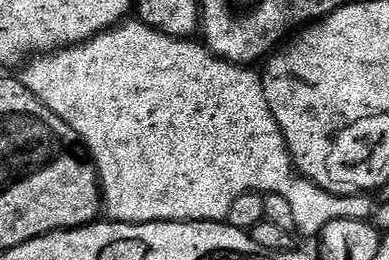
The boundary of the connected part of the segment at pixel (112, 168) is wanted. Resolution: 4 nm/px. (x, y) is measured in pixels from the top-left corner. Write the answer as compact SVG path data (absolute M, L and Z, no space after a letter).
M123 22L116 28L109 28L106 32L101 32L99 36L93 36L84 44L73 44L70 48L59 48L53 52L35 55L21 69L23 72L20 72L20 79L26 89L40 102L44 102L44 106L48 106L48 110L52 110L52 114L64 118L64 122L68 122L68 126L72 126L72 130L76 130L76 134L85 144L86 150L94 162L94 169L98 172L98 182L102 186L102 207L105 215L110 215L107 217L116 224L160 224L191 220L222 222L225 221L232 202L236 202L236 198L240 198L240 194L271 192L280 194L280 198L285 198L291 204L292 218L296 218L296 232L299 237L317 237L325 230L328 223L335 222L336 219L369 221L372 216L372 200L369 195L335 194L331 189L321 188L319 184L314 184L311 180L306 179L295 168L294 159L290 157L290 151L284 142L284 134L280 130L276 118L272 118L272 110L268 110L268 98L264 98L261 75L249 67L221 60L209 48L201 43L198 43L199 45L194 43L198 42L193 39L177 40L168 34L160 34L137 22Z

